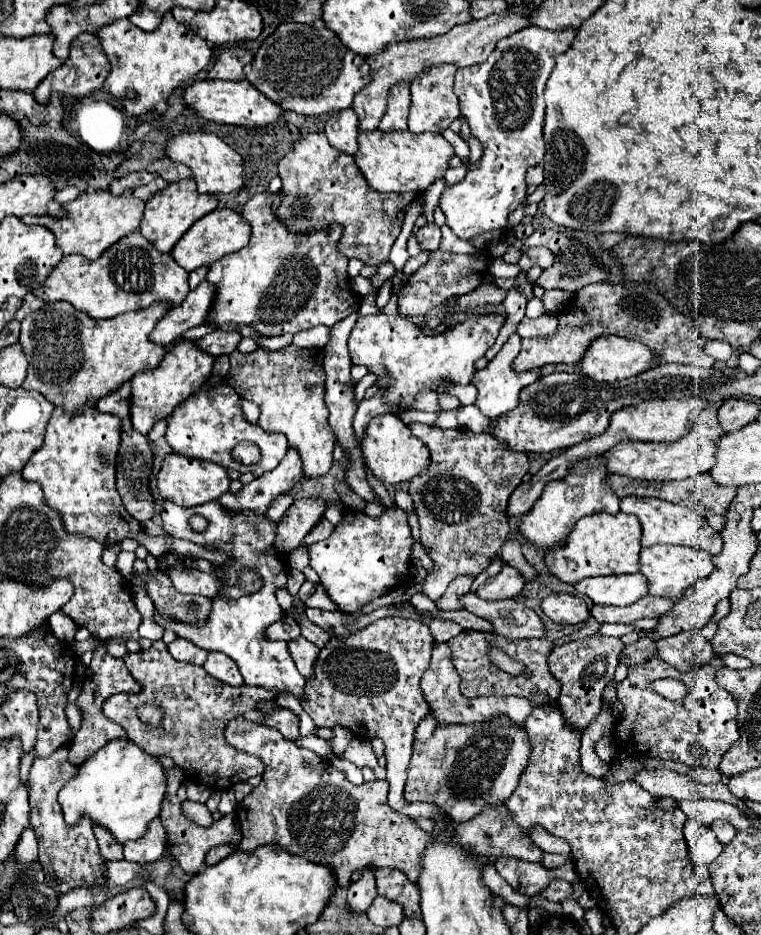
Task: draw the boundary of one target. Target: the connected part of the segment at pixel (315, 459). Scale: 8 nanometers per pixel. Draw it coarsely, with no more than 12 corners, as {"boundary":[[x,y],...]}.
{"boundary":[[324,351],[230,353],[224,381],[328,475]]}

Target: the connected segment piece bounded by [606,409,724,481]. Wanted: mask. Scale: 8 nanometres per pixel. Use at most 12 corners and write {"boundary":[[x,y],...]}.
{"boundary":[[704,409],[676,443],[620,443],[606,471],[672,481],[714,465],[722,427]]}

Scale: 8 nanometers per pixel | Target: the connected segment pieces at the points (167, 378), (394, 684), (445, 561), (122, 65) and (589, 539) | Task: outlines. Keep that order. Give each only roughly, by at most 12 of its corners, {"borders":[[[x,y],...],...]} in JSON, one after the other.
{"borders":[[[182,341],[132,377],[130,421],[148,435],[210,379],[214,357]],[[380,619],[332,637],[304,689],[318,727],[386,745],[388,805],[404,799],[426,625]],[[414,423],[432,461],[410,481],[438,601],[510,531],[528,455]],[[166,13],[152,33],[128,19],[98,39],[106,89],[130,115],[190,83],[208,43]],[[588,515],[544,565],[564,583],[638,573],[636,517]]]}

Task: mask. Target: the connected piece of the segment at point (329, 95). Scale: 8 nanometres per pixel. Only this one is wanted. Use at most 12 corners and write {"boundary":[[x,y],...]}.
{"boundary":[[280,25],[246,79],[282,109],[348,109],[364,57],[326,27]]}

